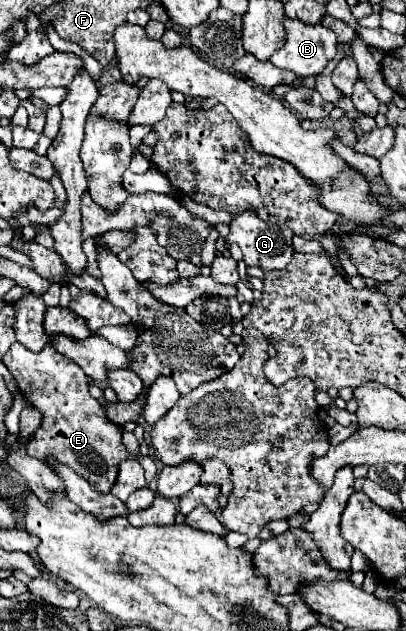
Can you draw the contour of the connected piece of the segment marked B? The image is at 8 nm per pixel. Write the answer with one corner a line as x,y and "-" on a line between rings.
284,18
284,28
286,28
286,44
274,52
272,56
272,64
282,68
282,70
290,70
290,72
298,72
300,78
304,76
318,76
322,74
322,70
326,68
326,64
336,56
336,34
326,28
326,26
308,26
308,24
300,24
298,20
288,20

